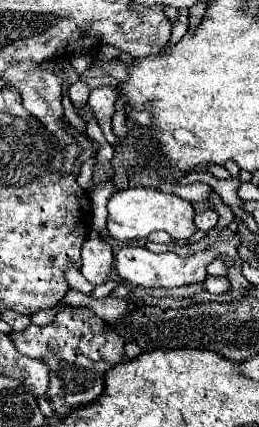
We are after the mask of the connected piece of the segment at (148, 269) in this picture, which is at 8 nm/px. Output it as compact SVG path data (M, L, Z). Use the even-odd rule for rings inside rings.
M235 241L231 243L215 243L213 247L209 247L207 251L199 251L191 257L179 257L177 253L151 253L147 247L143 245L123 245L119 249L119 253L115 255L115 269L119 273L121 279L129 281L131 285L141 285L141 287L181 287L187 285L191 281L205 281L207 279L207 265L219 257L231 251L231 255L235 257L233 251ZM229 247L229 251L227 251Z

